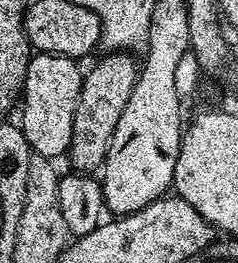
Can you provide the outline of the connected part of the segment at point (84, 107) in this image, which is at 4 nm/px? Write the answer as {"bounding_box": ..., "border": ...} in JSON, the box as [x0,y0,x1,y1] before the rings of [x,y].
{"bounding_box":[67,51,138,173],"border":[[[112,51],[102,56],[103,58],[91,70],[88,69],[84,73],[81,95],[78,97],[77,109],[74,112],[74,134],[71,137],[67,158],[71,160],[70,167],[78,173],[92,173],[102,167],[112,134],[121,120],[138,78],[138,65],[130,53]]]}

